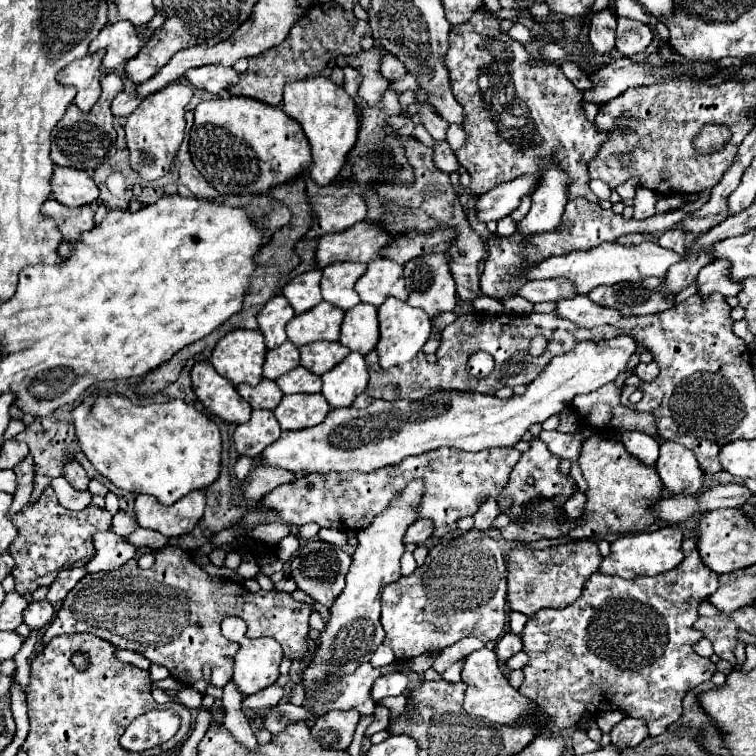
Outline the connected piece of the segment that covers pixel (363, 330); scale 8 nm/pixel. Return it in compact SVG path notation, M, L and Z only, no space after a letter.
M359 303L353 309L345 311L339 343L347 345L351 351L367 355L377 345L377 341L379 341L379 323L375 305Z

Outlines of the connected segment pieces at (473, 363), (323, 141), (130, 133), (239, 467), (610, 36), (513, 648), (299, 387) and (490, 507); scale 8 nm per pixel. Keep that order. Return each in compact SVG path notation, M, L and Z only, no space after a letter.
M485 351L473 353L473 355L469 357L469 361L467 361L467 371L469 371L473 377L477 377L477 379L489 377L491 371L493 371L493 367L495 367L495 361L493 361L493 357L491 357L489 353L485 353Z
M319 75L291 81L289 85L285 85L281 109L301 123L309 139L313 157L313 163L309 165L309 177L315 179L319 185L329 185L345 165L345 157L351 151L351 145L355 145L355 133L359 129L355 117L355 103L343 87Z
M171 83L163 87L161 91L145 97L139 107L127 117L125 133L127 133L127 149L131 157L131 167L147 181L163 177L175 153L179 151L179 145L183 141L185 131L185 107L193 97L193 87L189 83Z
M239 457L237 463L235 463L235 477L237 477L239 481L243 481L243 479L247 477L249 469L251 469L251 459L249 459L249 457Z
M603 9L599 13L593 13L589 41L595 49L595 53L609 55L615 51L615 27L617 27L617 19L611 13L611 9Z
M505 633L495 645L495 655L501 663L505 663L509 657L513 657L519 651L521 651L521 639L515 637L513 633Z
M305 367L287 371L275 383L283 393L319 393L321 391L321 377L307 371Z
M497 499L483 501L483 505L479 507L479 511L473 515L473 519L475 519L475 529L479 529L479 531L491 529L491 525L493 525L493 521L495 521L497 515L499 515Z

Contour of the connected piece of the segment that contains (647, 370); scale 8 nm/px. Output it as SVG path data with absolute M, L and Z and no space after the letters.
M655 361L651 363L639 363L635 373L643 379L643 381L653 381L657 375L659 375L659 365Z

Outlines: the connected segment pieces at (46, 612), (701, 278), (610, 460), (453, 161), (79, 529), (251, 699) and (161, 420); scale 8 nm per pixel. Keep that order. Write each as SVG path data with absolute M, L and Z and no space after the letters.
M47 599L31 601L29 607L23 611L23 621L31 629L43 629L53 619L53 613L55 613L55 607L51 601L47 601Z
M711 261L697 275L697 295L701 299L709 299L715 293L723 297L737 295L739 289L739 283L727 281L727 261Z
M591 435L581 445L581 455L577 465L587 481L587 503L583 515L579 517L581 525L569 531L569 537L579 541L591 535L607 533L629 533L643 531L651 525L651 515L647 509L659 499L663 483L655 473L655 467L645 467L637 457L627 453L625 445L609 435Z
M439 141L433 151L435 151L433 161L435 161L437 169L441 169L441 171L445 171L445 173L457 171L459 163L457 163L457 157L455 157L455 153L451 151L451 147L449 147L447 141Z
M47 487L37 503L21 509L11 519L15 521L15 525L19 529L17 539L9 545L9 551L15 559L15 567L13 567L15 591L25 595L29 591L35 591L39 585L49 583L49 581L37 581L39 577L49 575L53 571L57 573L65 567L89 563L91 557L95 555L93 533L109 529L113 515L107 509L101 509L95 505L89 505L83 511L65 509L57 501L53 489Z
M275 683L253 695L243 697L243 707L245 709L269 709L269 707L275 707L281 701L281 697L283 697L283 687Z
M119 393L97 395L85 411L85 403L71 411L75 437L81 451L115 487L131 493L147 493L163 505L173 505L193 489L205 489L221 471L221 435L215 421L191 403L173 399L167 403L135 405Z

